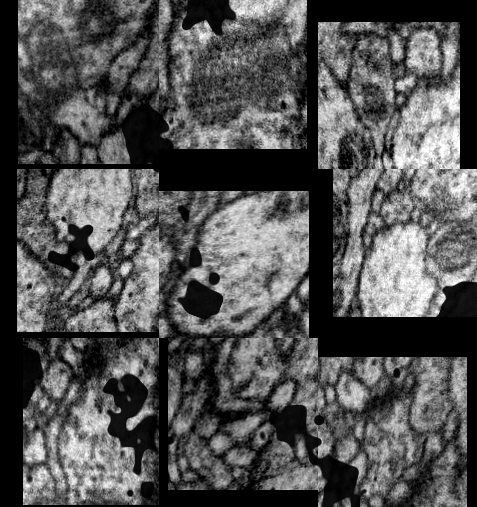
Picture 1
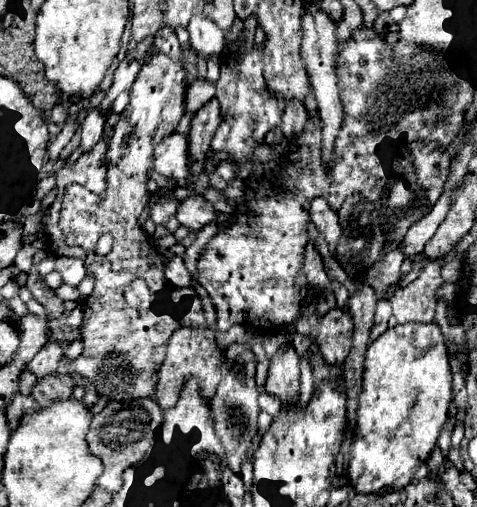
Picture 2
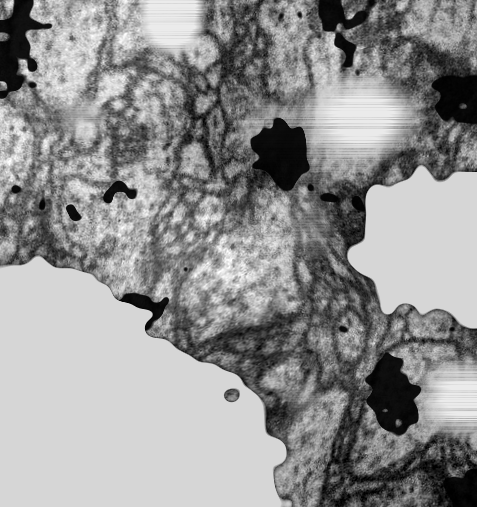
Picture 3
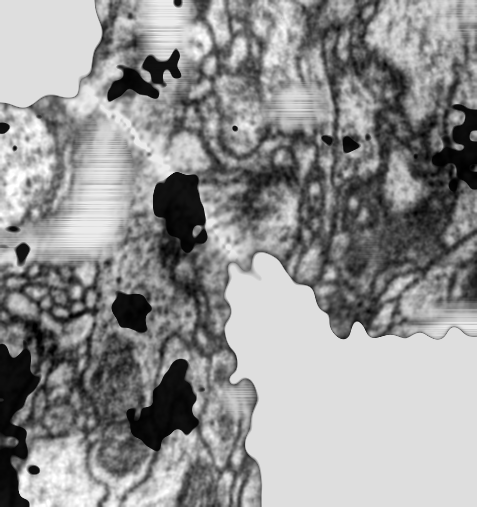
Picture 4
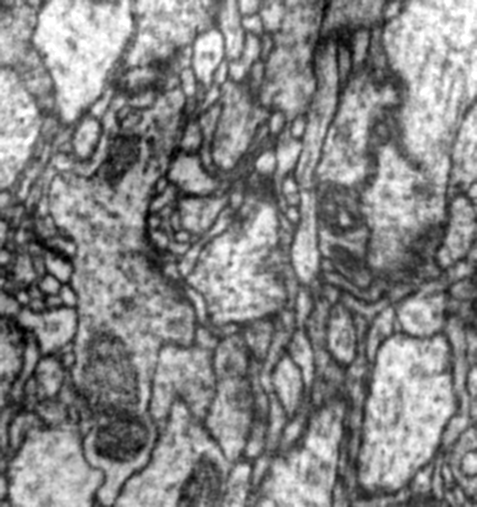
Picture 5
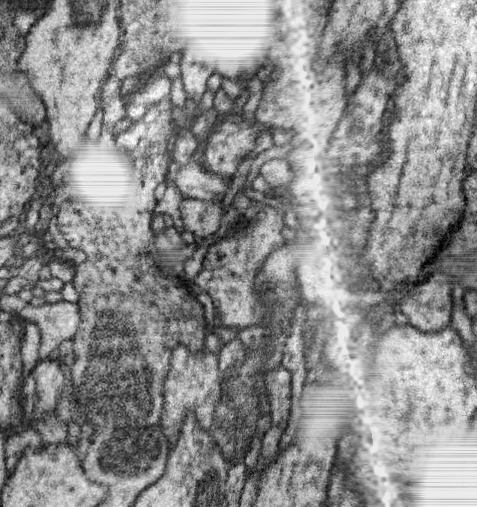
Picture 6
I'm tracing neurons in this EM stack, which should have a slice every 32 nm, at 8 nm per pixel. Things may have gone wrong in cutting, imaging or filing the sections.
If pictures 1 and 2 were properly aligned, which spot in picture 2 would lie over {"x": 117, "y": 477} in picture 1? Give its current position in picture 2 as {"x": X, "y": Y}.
{"x": 271, "y": 295}

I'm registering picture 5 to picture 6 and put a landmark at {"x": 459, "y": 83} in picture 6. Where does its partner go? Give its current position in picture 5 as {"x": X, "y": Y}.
{"x": 442, "y": 110}

